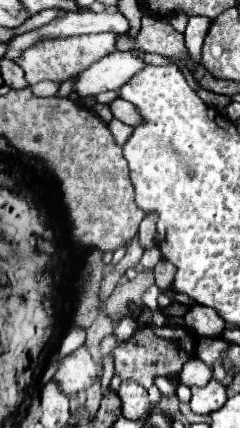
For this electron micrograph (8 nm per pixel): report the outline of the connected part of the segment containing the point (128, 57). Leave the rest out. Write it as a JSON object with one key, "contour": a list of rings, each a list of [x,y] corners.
{"contour":[[[113,52],[107,54],[103,60],[91,64],[91,68],[83,70],[83,74],[77,76],[73,90],[79,96],[119,90],[145,66],[147,62],[137,52]]]}

